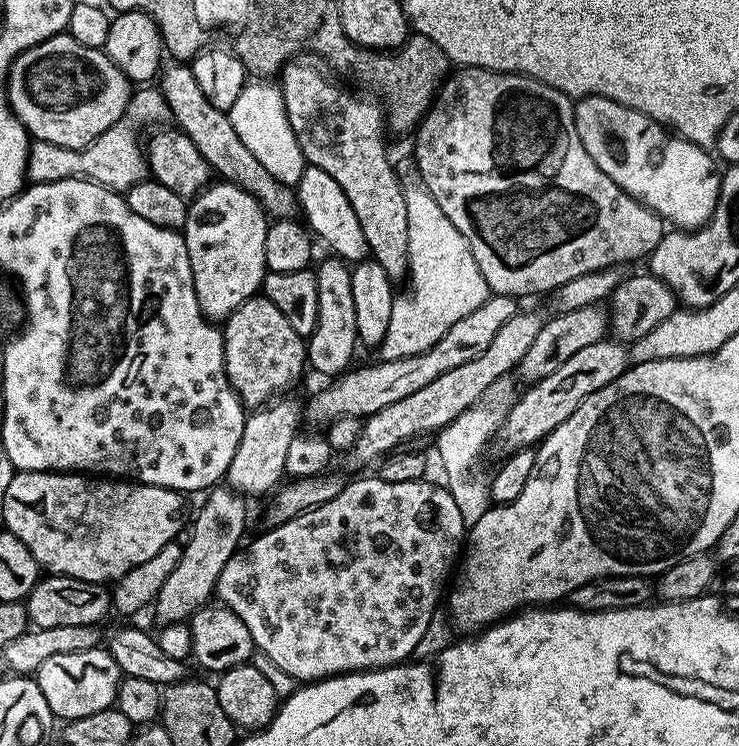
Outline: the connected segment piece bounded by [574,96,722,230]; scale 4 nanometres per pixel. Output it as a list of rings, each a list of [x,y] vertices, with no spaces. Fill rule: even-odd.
[[[581,96],[575,101],[574,107],[578,138],[582,138],[586,154],[598,162],[602,174],[606,174],[622,190],[626,190],[635,200],[677,229],[695,230],[708,223],[709,218],[716,213],[722,179],[721,169],[716,169],[711,156],[713,153],[709,149],[673,134],[657,120],[650,119],[646,113],[628,108],[605,96]]]

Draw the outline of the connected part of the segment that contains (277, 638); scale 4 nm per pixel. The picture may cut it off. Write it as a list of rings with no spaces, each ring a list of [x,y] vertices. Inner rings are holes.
[[[379,478],[356,480],[353,484],[352,481],[345,483],[342,491],[330,498],[330,502],[319,504],[309,512],[302,512],[290,522],[279,524],[276,528],[264,530],[257,540],[249,539],[234,553],[216,582],[214,592],[219,603],[238,614],[242,622],[246,622],[246,630],[250,630],[257,649],[264,652],[279,669],[290,674],[296,682],[324,680],[327,676],[339,676],[342,672],[364,672],[370,668],[388,668],[391,664],[405,663],[413,655],[411,652],[423,642],[424,635],[432,624],[432,615],[436,612],[436,595],[445,591],[466,540],[466,527],[462,522],[459,499],[449,492],[447,487],[440,485],[439,488],[436,484],[428,483],[427,479],[386,482]]]

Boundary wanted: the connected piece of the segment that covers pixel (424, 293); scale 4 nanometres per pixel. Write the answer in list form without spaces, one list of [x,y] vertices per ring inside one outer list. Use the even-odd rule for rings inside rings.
[[[405,175],[402,180],[408,223],[409,284],[404,293],[396,296],[394,310],[390,310],[390,326],[378,345],[379,355],[386,360],[425,352],[458,318],[464,318],[464,312],[470,314],[478,310],[490,295],[486,278],[482,278],[466,238],[462,238],[458,226],[442,214],[442,206],[434,202],[428,187],[412,176]]]

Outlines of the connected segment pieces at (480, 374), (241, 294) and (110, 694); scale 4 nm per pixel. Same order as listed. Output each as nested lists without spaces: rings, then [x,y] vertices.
[[[517,310],[514,318],[504,323],[498,334],[494,334],[494,342],[490,342],[490,346],[486,346],[478,358],[462,362],[460,366],[454,366],[454,370],[446,370],[446,374],[434,378],[434,382],[422,386],[422,390],[414,390],[414,394],[398,402],[390,402],[390,406],[382,406],[382,410],[367,417],[362,434],[358,434],[358,442],[354,442],[354,446],[348,449],[346,459],[352,464],[379,461],[399,446],[407,445],[404,444],[407,440],[424,436],[427,432],[436,434],[454,422],[460,414],[471,408],[492,383],[507,377],[519,365],[534,338],[538,338],[538,330],[542,330],[545,319],[545,313]]]
[[[231,182],[209,183],[208,187],[203,189],[203,191],[188,204],[188,220],[184,224],[182,235],[186,242],[188,257],[190,258],[190,270],[194,278],[194,294],[198,294],[198,306],[209,320],[213,322],[223,322],[227,320],[229,314],[231,314],[234,309],[242,306],[242,302],[246,302],[250,297],[257,295],[257,293],[261,291],[264,282],[264,273],[266,271],[266,230],[268,229],[269,223],[269,217],[255,197],[247,192],[245,188],[240,188],[239,185]]]
[[[101,646],[78,650],[74,654],[54,654],[54,658],[46,658],[46,662],[42,662],[34,679],[53,717],[57,721],[67,722],[113,707],[122,673],[107,647]]]

